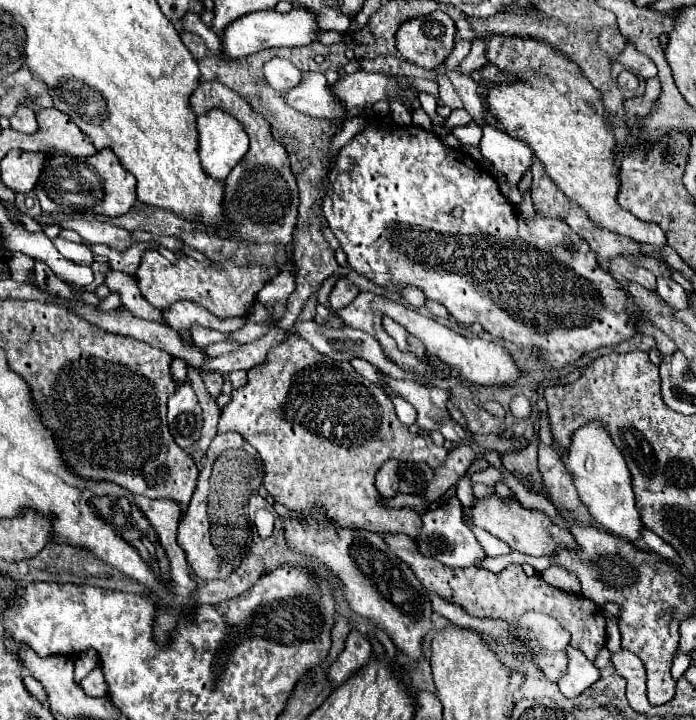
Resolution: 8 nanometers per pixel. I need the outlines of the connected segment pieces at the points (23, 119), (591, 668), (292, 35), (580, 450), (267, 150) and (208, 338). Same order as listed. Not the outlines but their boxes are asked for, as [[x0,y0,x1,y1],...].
[[11,107,37,133],[559,647,601,699],[223,5,323,59],[563,421,643,543],[191,81,297,245],[191,325,229,347]]

